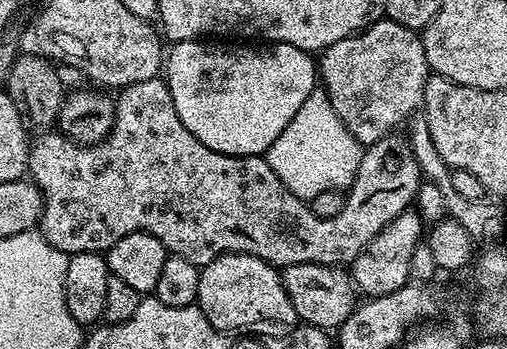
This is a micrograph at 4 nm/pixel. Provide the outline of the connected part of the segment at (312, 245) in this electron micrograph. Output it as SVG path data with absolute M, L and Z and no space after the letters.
M159 77L149 81L137 81L118 92L115 99L113 129L100 143L94 143L92 147L83 147L80 143L66 139L62 133L43 133L40 135L43 136L36 143L34 140L27 152L27 175L30 182L34 183L36 189L43 195L43 215L39 219L37 227L45 237L45 241L49 241L49 245L53 245L53 249L61 249L69 257L77 253L93 253L94 251L105 253L110 247L117 245L117 241L121 241L121 237L129 237L129 233L144 231L153 237L157 237L157 241L161 241L161 245L165 245L168 253L177 257L185 257L185 261L189 261L200 269L222 255L252 255L271 264L276 269L284 269L287 266L301 265L302 263L316 263L329 267L350 265L367 248L369 241L373 241L373 237L377 237L377 233L381 233L381 229L385 229L385 225L389 225L389 221L393 221L393 217L397 217L402 211L408 210L414 204L415 195L419 192L421 182L417 157L410 142L404 136L402 139L402 134L392 133L386 135L381 141L370 144L364 150L361 165L357 169L357 177L349 189L341 213L337 213L331 219L315 215L310 206L293 194L283 184L281 177L277 177L277 173L273 173L273 169L267 164L263 155L226 155L220 151L209 149L209 145L197 141L197 137L193 137L193 133L189 133L189 129L185 129L185 121L181 121L181 117L177 117L177 105L173 105L173 97L169 93L166 82Z

